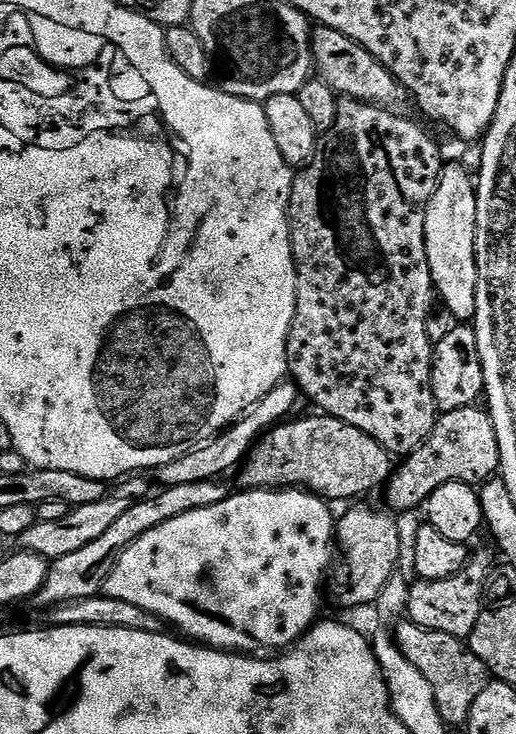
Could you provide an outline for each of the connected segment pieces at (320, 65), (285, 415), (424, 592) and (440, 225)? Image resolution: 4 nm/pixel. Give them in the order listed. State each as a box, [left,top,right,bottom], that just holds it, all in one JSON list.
[[312,26,409,110],[154,378,302,486],[407,552,494,638],[426,163,478,322]]

